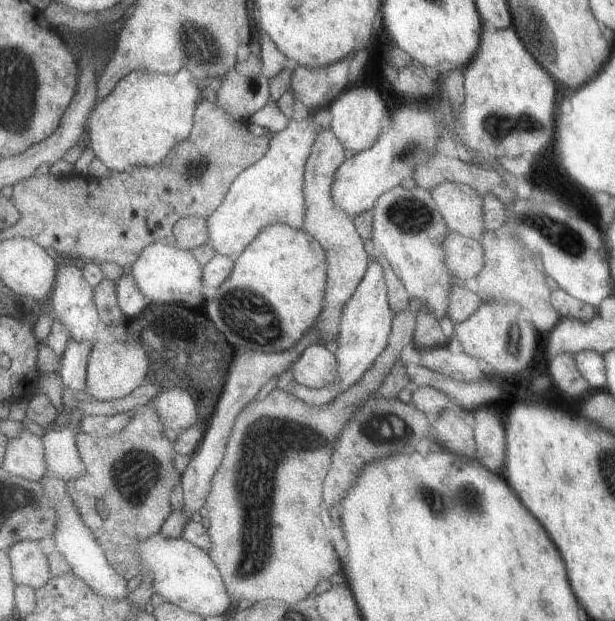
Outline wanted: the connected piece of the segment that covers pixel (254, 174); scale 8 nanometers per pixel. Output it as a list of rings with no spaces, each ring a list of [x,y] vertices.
[[[312,115],[306,121],[290,121],[290,125],[282,133],[272,135],[266,157],[246,169],[238,177],[238,181],[234,181],[226,201],[218,207],[218,213],[208,219],[212,247],[218,255],[242,255],[242,251],[246,251],[248,245],[258,239],[262,229],[274,223],[306,231],[306,167],[314,153],[320,131],[322,127],[314,123]]]

